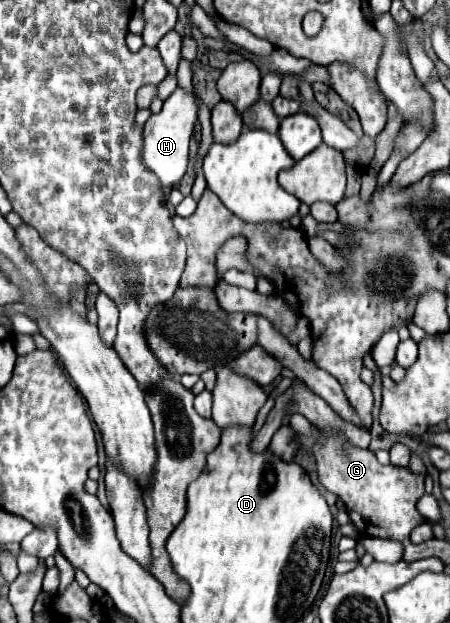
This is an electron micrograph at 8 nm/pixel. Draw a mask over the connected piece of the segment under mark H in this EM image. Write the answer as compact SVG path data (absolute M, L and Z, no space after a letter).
M177 86L177 90L163 102L163 110L159 114L151 114L143 128L145 138L145 150L143 150L143 162L145 166L161 180L163 188L175 186L189 162L189 140L197 122L197 96L193 92L187 92Z

